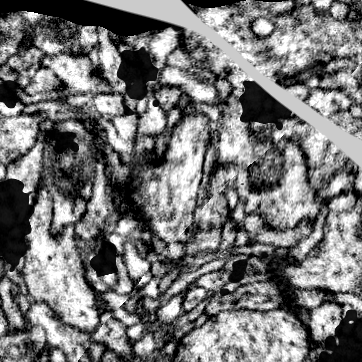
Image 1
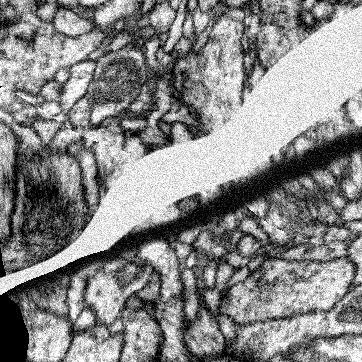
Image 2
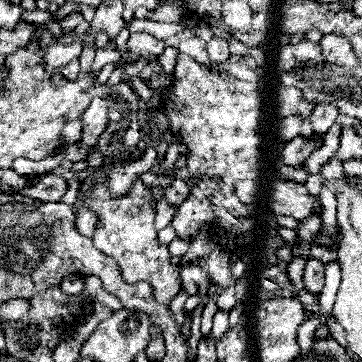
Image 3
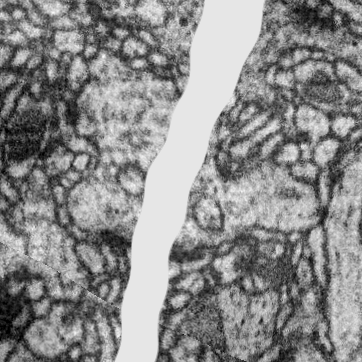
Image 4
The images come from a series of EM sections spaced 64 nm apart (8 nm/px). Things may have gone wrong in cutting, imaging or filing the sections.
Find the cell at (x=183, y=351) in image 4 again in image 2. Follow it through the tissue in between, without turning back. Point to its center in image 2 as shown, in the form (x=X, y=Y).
(x=206, y=341)

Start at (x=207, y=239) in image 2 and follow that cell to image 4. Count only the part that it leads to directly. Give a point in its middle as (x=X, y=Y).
(x=89, y=254)

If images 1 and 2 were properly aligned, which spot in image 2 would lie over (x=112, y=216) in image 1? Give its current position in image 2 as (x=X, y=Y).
(x=163, y=105)

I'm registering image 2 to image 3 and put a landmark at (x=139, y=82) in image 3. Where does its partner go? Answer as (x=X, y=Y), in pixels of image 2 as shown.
(x=150, y=57)

